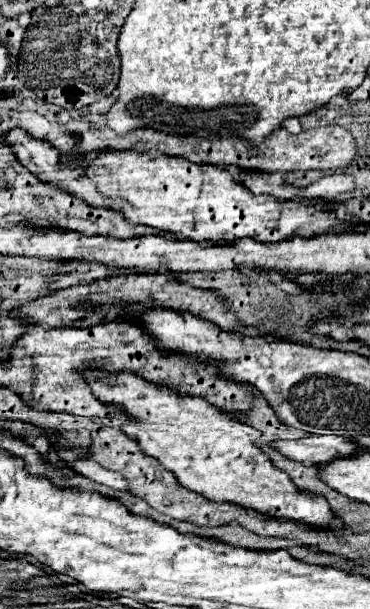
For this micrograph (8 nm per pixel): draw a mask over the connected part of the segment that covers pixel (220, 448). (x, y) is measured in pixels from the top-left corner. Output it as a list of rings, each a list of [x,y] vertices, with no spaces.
[[[84,369],[84,379],[88,381],[92,393],[104,403],[104,405],[120,405],[128,413],[128,423],[122,427],[122,431],[132,437],[142,453],[148,453],[156,457],[168,471],[174,473],[174,477],[186,487],[192,489],[206,499],[212,501],[228,501],[242,507],[252,507],[264,515],[278,517],[278,519],[292,519],[302,521],[306,525],[314,527],[328,527],[328,529],[342,529],[344,523],[334,517],[330,511],[330,505],[324,497],[312,495],[306,491],[298,491],[298,487],[290,481],[288,475],[284,475],[280,469],[272,465],[272,461],[252,443],[260,437],[260,431],[240,423],[236,419],[230,419],[230,415],[222,413],[214,405],[210,405],[206,399],[200,397],[178,397],[172,389],[164,385],[152,385],[150,381],[144,381],[142,377],[134,373],[104,373],[100,369]]]

